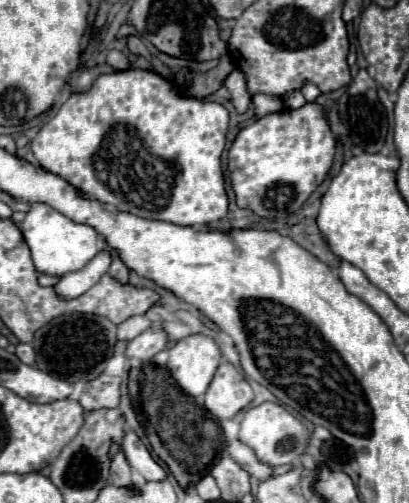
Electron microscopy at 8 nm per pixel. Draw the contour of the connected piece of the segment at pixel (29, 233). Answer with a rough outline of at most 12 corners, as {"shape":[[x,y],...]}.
{"shape":[[44,203],[20,231],[36,271],[80,271],[102,251],[98,233]]}

